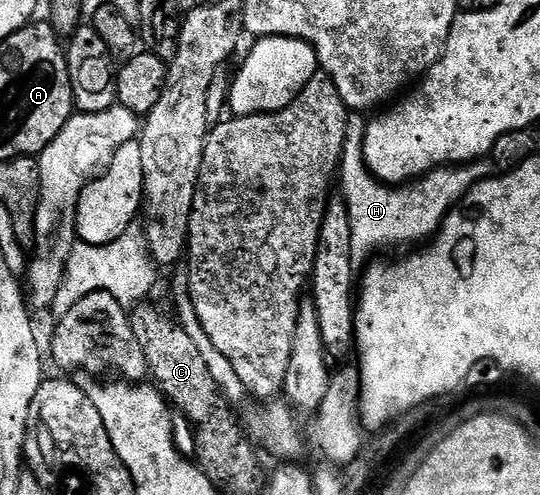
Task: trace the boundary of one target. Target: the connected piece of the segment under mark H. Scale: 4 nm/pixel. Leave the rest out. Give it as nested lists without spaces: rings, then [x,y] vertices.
[[[349,116],[344,157],[340,160],[338,170],[338,185],[339,188],[340,185],[344,188],[342,196],[350,217],[352,260],[356,263],[364,260],[367,262],[371,253],[376,253],[387,245],[416,247],[435,237],[440,232],[440,225],[448,218],[448,213],[463,202],[468,190],[494,173],[493,166],[481,159],[466,165],[434,169],[403,187],[385,185],[369,173],[368,166],[364,163],[366,121],[360,117],[363,116]]]

